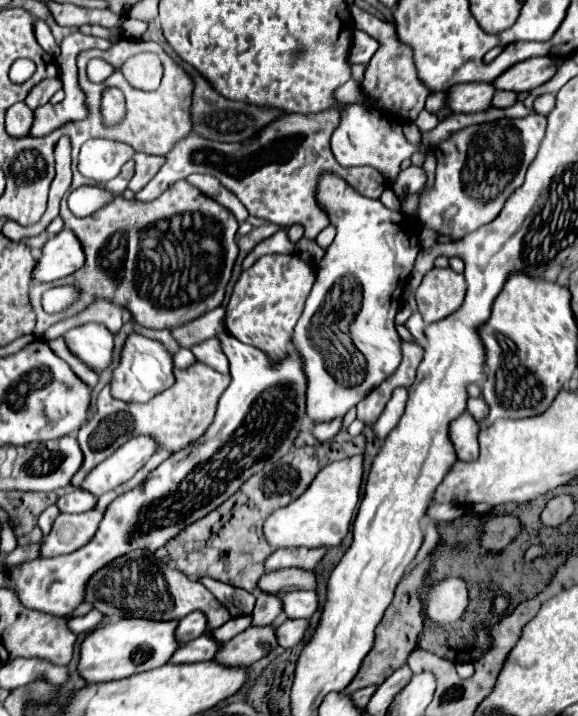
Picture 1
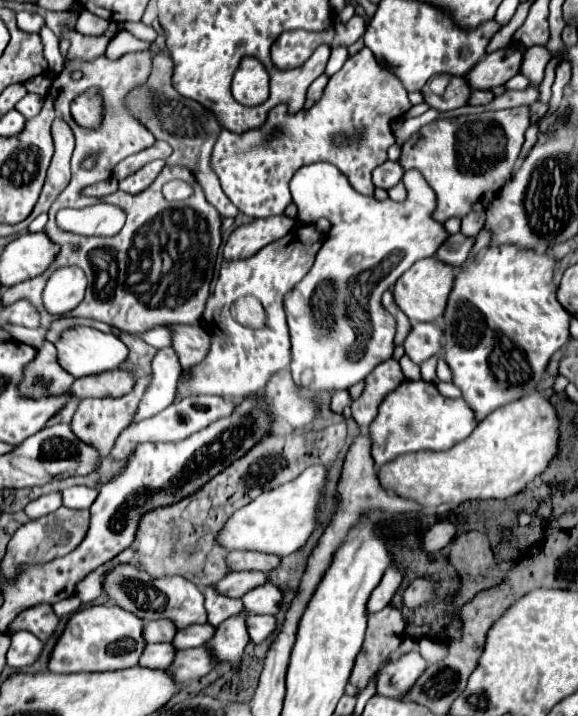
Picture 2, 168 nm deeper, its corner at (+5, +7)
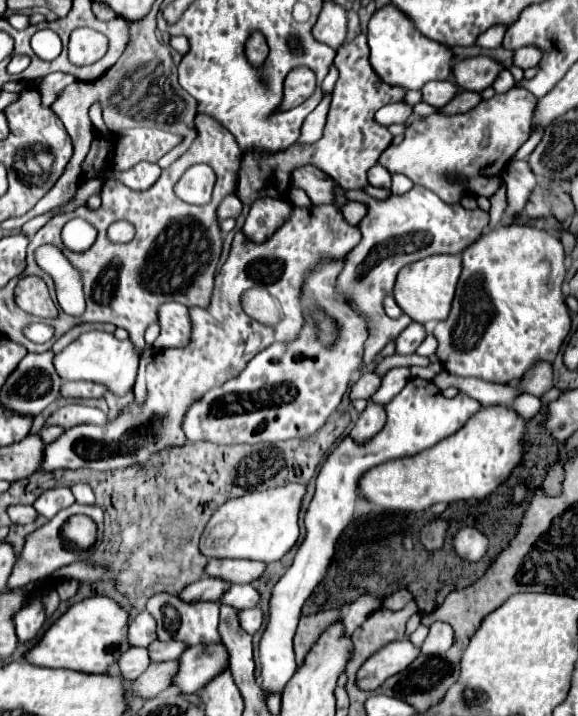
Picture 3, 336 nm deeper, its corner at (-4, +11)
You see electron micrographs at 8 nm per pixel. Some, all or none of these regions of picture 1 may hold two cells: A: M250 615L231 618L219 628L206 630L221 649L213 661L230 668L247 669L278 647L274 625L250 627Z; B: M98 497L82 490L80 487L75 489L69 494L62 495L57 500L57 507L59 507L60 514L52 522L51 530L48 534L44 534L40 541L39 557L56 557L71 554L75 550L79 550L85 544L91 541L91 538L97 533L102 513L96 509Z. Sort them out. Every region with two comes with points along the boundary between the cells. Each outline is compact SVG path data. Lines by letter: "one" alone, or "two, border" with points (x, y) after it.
A: two, border (249, 627), (235, 635), (221, 644)
B: two, border (95, 509), (79, 513), (60, 513)

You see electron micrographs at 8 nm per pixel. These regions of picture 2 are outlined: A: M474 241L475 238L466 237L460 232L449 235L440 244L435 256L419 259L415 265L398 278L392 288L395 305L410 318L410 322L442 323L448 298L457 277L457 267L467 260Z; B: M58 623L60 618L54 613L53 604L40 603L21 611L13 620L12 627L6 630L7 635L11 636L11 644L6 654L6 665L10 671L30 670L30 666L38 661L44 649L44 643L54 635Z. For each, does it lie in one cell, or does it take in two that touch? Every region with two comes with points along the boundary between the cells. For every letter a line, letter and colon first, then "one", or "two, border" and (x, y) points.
A: two, border (434, 258), (451, 264), (456, 268)
B: two, border (12, 636), (15, 632), (26, 630), (31, 632), (43, 644)

